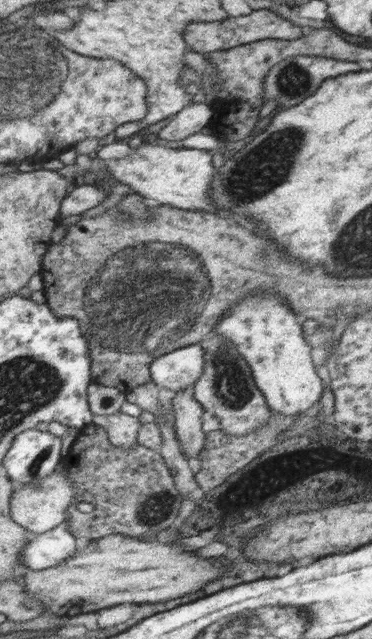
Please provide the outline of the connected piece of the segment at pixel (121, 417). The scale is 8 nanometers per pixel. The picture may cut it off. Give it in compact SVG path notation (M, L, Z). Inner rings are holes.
M122 411L106 416L94 414L94 424L104 427L110 434L110 441L122 448L133 448L138 443L138 433L142 428L137 417Z

